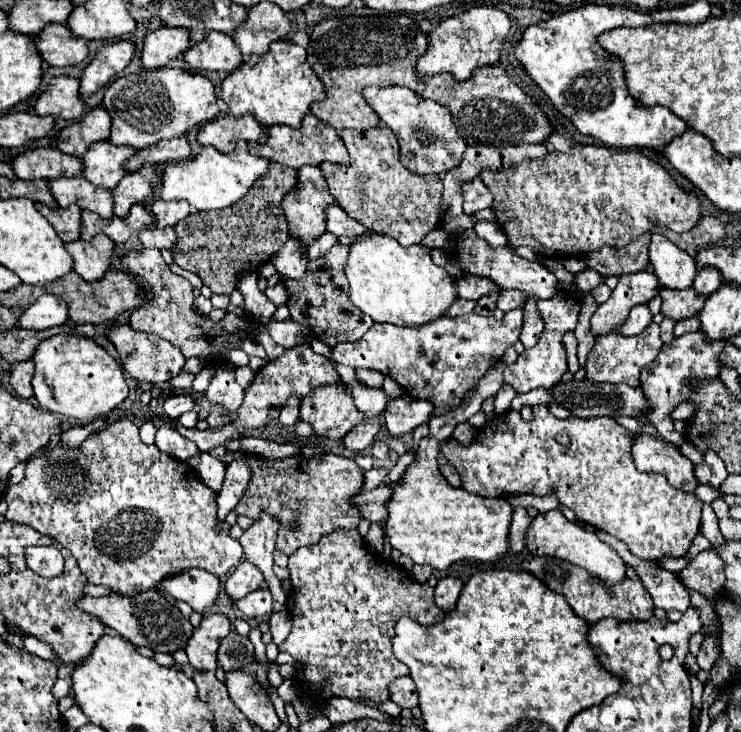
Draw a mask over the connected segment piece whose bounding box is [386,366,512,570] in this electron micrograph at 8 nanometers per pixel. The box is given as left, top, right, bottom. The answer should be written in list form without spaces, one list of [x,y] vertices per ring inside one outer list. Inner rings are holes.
[[[498,366],[492,368],[492,374],[486,374],[486,378],[478,386],[478,392],[470,392],[464,398],[460,408],[454,408],[428,424],[430,434],[420,442],[416,462],[406,468],[392,500],[388,502],[388,540],[392,548],[400,550],[404,556],[410,556],[416,564],[428,564],[434,570],[446,570],[454,562],[462,560],[498,562],[510,550],[508,534],[512,522],[512,506],[506,502],[506,498],[484,498],[464,492],[462,487],[452,488],[444,480],[436,464],[436,448],[440,448],[442,440],[452,434],[458,422],[476,414],[482,402],[494,396],[494,392],[498,392],[498,388],[502,386],[502,374],[494,376],[494,372],[498,372]]]

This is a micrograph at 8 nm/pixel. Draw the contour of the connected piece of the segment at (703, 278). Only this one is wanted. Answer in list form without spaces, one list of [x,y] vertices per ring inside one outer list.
[[[706,266],[706,268],[700,268],[698,274],[696,274],[696,280],[694,280],[694,290],[698,294],[704,294],[708,296],[710,292],[714,292],[722,282],[722,274],[718,272],[718,268],[712,268],[712,266]]]

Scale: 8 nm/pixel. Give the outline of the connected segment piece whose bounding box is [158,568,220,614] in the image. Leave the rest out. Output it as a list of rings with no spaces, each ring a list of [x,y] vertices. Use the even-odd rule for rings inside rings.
[[[194,568],[194,572],[182,572],[180,576],[170,576],[168,580],[162,580],[158,588],[172,598],[190,604],[194,612],[204,614],[216,604],[220,582],[210,572],[200,572],[198,568]]]

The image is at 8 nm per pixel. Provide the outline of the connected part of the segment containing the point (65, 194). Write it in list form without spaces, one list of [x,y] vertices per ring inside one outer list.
[[[84,176],[50,180],[50,192],[54,194],[60,208],[78,204],[82,210],[92,210],[104,218],[114,216],[112,192],[104,188],[96,188],[94,184],[84,180]]]

